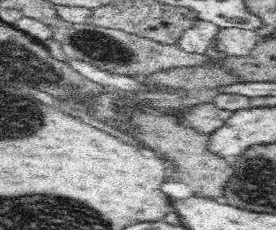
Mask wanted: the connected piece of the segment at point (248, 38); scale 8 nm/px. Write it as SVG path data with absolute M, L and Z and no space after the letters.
M222 28L215 37L215 47L232 58L242 57L250 53L258 40L259 37L252 30Z

